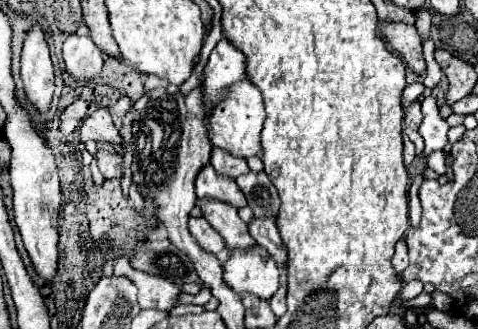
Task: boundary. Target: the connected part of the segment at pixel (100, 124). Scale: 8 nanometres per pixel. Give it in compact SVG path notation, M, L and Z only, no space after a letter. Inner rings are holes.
M98 108L96 112L92 112L82 128L82 142L88 142L88 140L94 140L94 142L112 142L112 144L122 144L124 138L120 136L120 132L116 130L112 118L110 118L110 112L108 108Z

